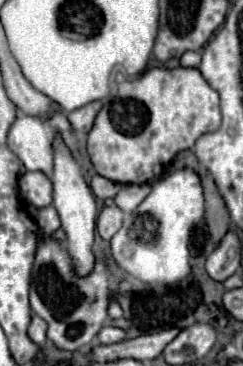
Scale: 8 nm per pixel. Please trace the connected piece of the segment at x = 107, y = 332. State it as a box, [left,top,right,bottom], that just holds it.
[98,324,126,344]

